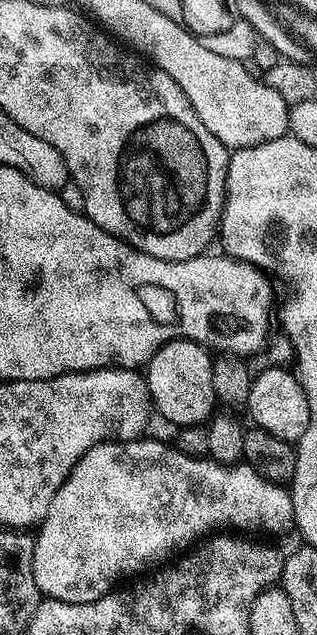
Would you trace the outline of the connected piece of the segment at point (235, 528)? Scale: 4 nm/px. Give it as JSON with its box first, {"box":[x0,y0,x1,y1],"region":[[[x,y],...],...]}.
{"box":[33,437,295,603],"region":[[[140,437],[130,441],[98,443],[93,449],[89,449],[89,453],[85,453],[85,457],[81,457],[81,461],[73,469],[73,473],[69,473],[65,485],[61,485],[61,489],[57,489],[57,497],[53,497],[53,505],[49,505],[49,513],[44,517],[41,526],[38,528],[38,531],[40,530],[39,535],[37,534],[34,538],[33,575],[40,592],[46,598],[60,599],[70,603],[97,601],[102,595],[109,594],[116,585],[127,581],[122,581],[122,579],[127,579],[130,575],[140,574],[139,576],[142,576],[160,565],[166,564],[172,557],[186,552],[192,545],[198,544],[200,540],[212,533],[255,533],[251,531],[264,531],[267,535],[283,535],[287,530],[292,530],[295,527],[294,501],[290,490],[284,484],[267,479],[266,476],[253,470],[246,462],[240,461],[234,465],[217,463],[210,457],[196,457],[181,453],[170,442],[158,443],[155,439],[147,438]]]}

